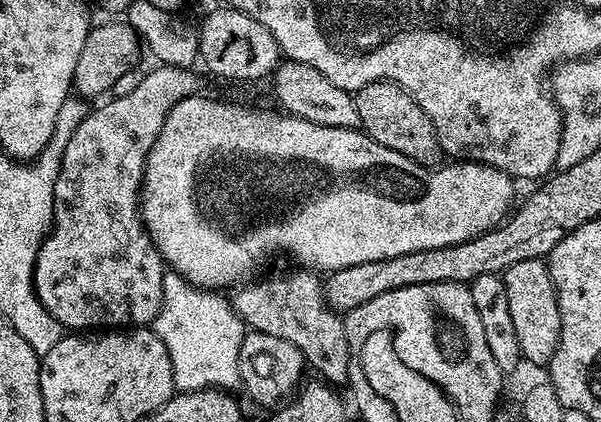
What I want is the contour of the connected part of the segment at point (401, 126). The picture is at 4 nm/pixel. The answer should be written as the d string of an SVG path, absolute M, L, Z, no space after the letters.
M372 82L353 94L355 108L359 112L359 126L369 138L391 148L408 158L414 158L421 166L436 167L442 161L443 151L435 124L419 108L419 104L396 82Z

